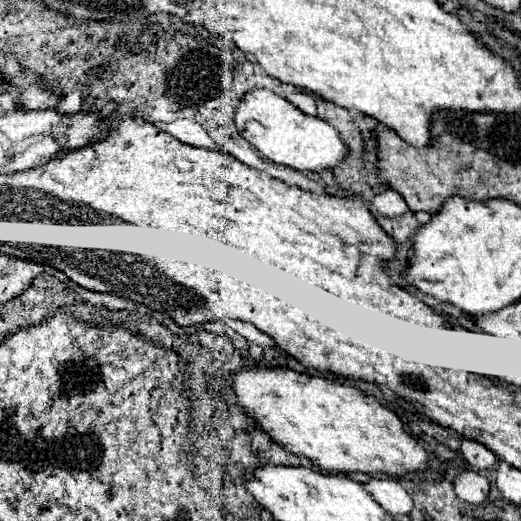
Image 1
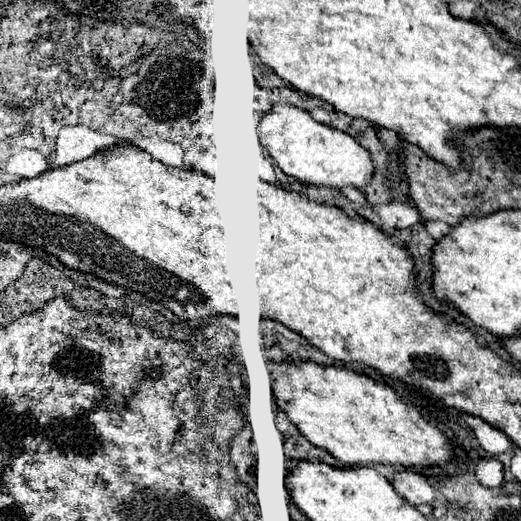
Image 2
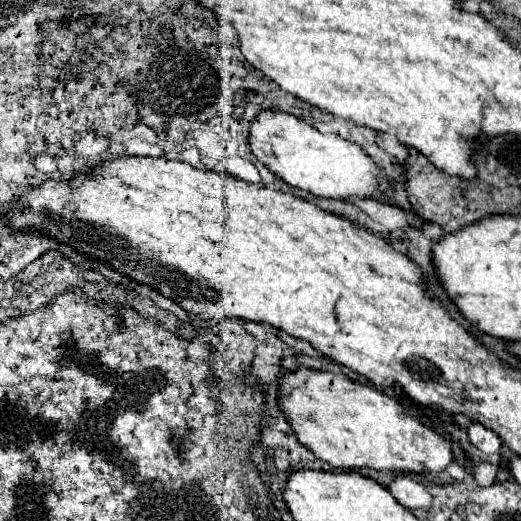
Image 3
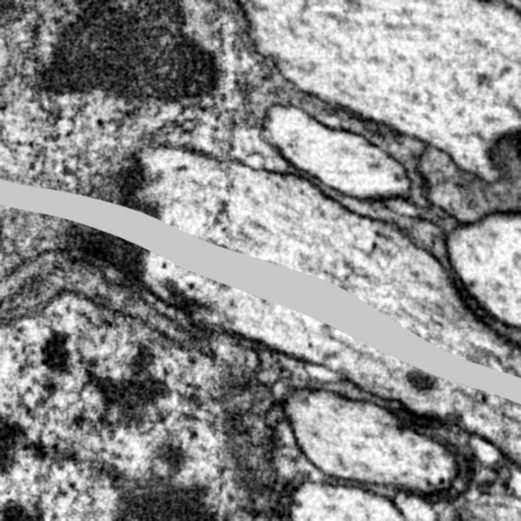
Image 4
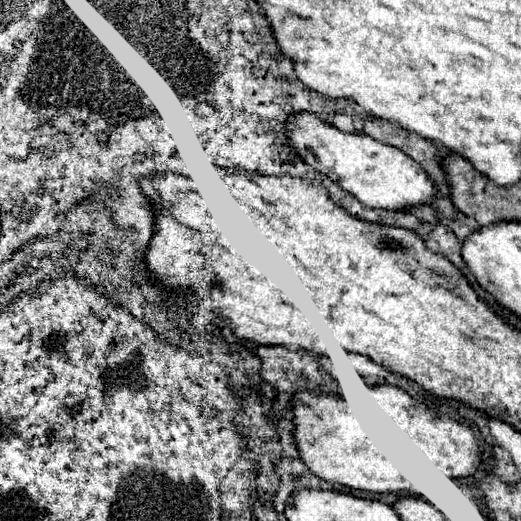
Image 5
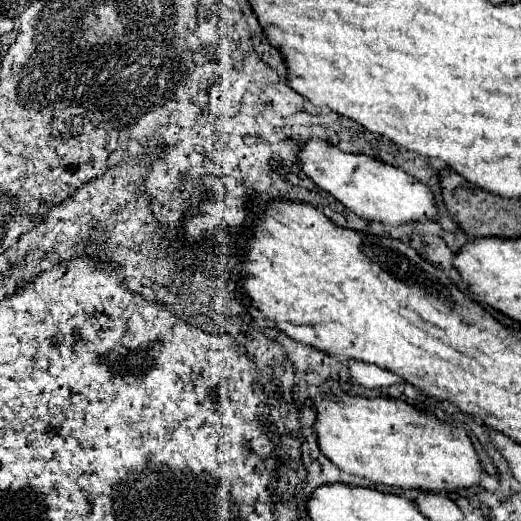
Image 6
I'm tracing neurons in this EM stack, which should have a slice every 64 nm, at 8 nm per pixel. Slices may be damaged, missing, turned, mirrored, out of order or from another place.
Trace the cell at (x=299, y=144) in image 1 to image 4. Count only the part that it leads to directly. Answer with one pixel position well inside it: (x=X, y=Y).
(x=342, y=160)

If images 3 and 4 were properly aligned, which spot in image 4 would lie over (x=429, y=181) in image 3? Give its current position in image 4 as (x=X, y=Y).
(x=433, y=170)

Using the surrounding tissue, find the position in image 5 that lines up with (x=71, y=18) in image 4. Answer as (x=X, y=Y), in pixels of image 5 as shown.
(x=64, y=28)

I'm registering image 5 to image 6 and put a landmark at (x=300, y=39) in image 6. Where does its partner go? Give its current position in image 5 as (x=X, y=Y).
(x=315, y=28)

